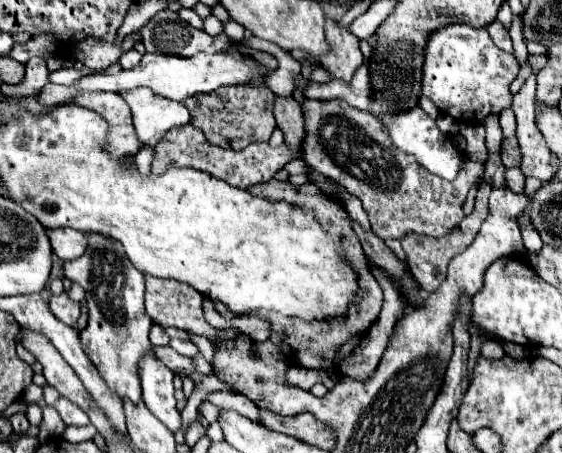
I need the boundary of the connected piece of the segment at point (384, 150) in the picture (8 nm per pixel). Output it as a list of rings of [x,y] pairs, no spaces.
[[[306,99],[304,119],[306,139],[302,159],[360,199],[370,227],[380,239],[402,239],[408,233],[442,237],[464,219],[462,205],[466,195],[470,187],[484,179],[484,165],[472,159],[462,161],[456,183],[432,175],[412,155],[406,155],[392,143],[386,129],[370,111],[356,109],[342,99]]]

